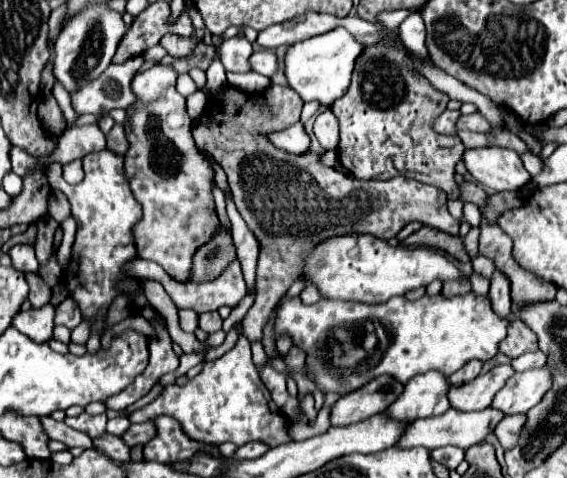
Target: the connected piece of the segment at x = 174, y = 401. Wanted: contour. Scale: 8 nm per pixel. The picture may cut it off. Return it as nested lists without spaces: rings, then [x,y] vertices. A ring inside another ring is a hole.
[[[240,334],[240,340],[230,352],[212,362],[204,362],[202,372],[184,386],[166,386],[154,402],[134,410],[128,418],[130,422],[146,422],[166,414],[176,418],[190,438],[206,444],[234,442],[236,446],[242,446],[250,440],[262,440],[274,448],[290,442],[286,434],[286,416],[274,404],[268,388],[256,374],[258,372],[250,356],[250,342],[246,342],[244,334]]]

